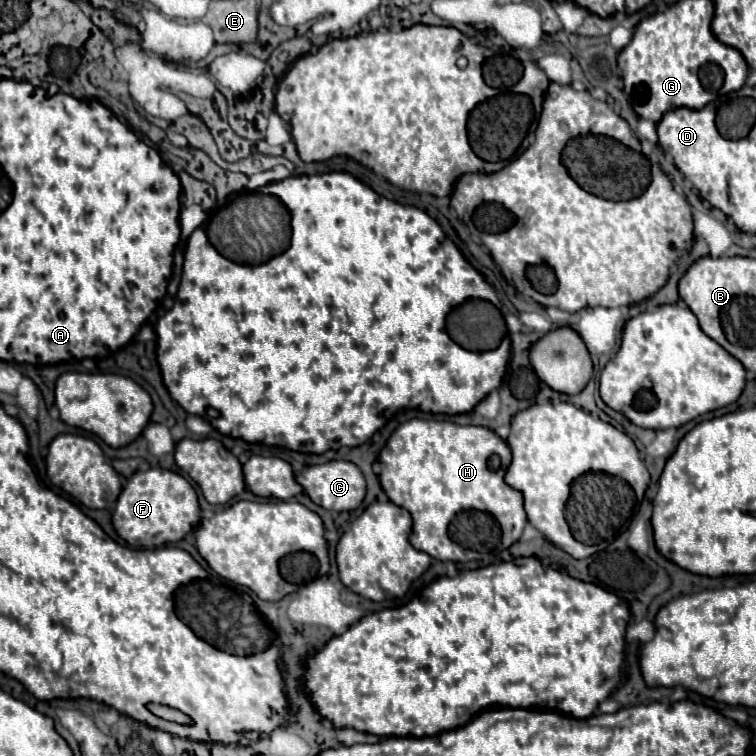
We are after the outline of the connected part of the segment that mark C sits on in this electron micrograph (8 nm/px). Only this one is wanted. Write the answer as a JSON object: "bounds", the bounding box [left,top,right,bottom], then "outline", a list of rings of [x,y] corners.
{"bounds":[296,461,366,511],"outline":[[[328,461],[322,465],[306,467],[302,473],[296,475],[296,481],[304,487],[304,493],[320,507],[328,511],[352,511],[356,509],[366,493],[366,483],[362,471],[350,461]]]}

